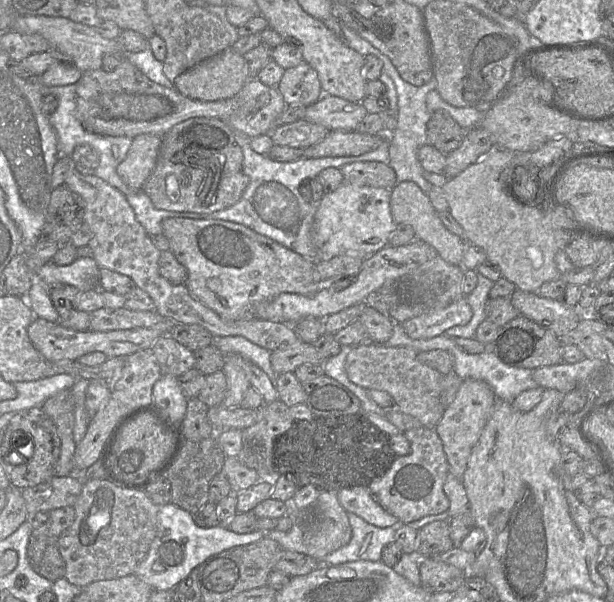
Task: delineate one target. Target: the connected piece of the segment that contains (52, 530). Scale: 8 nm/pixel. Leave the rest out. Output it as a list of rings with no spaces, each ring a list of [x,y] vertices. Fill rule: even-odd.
[[[72,506],[49,511],[47,521],[34,529],[27,545],[27,558],[32,569],[52,582],[64,578],[65,562],[58,549],[61,534],[75,520]]]

